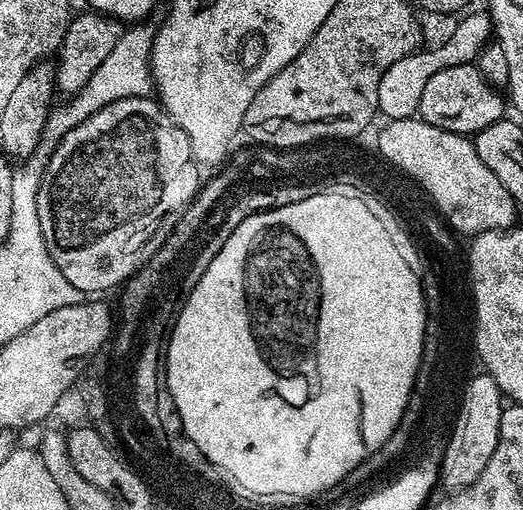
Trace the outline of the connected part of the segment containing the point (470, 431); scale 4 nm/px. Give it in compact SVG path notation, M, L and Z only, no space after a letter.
M487 373L479 374L468 384L466 382L463 384L458 410L455 412L454 422L444 445L439 482L452 487L448 489L463 489L478 481L482 469L486 469L486 461L490 461L490 456L498 445L502 393Z

